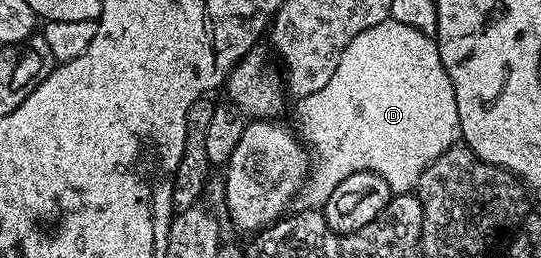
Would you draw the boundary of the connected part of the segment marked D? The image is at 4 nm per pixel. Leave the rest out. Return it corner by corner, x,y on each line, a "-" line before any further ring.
391,18
384,19
379,25
371,25
371,29
363,29
363,33
359,33
359,37
355,37
351,41
351,45
347,45
347,49
343,49
343,53
339,57
339,65
335,65
335,73
331,77
331,81
327,81
327,85
323,85
323,89
319,89
319,93
304,96
298,103
301,103
297,107
297,123
301,126
299,135
312,151
311,170
308,174
308,180
295,198
295,207
299,211
316,211
324,208
327,197
331,197
331,193
335,193
335,185
339,185
339,181
351,177
351,173
356,171
366,171
383,177
383,181
387,181
387,185
392,189
394,195
410,194
416,188
421,174
444,151
454,147
458,140
461,139
459,109
455,101
455,89
453,88
451,77
439,57
436,38
419,33
419,29
411,29
411,25
399,25
399,21

